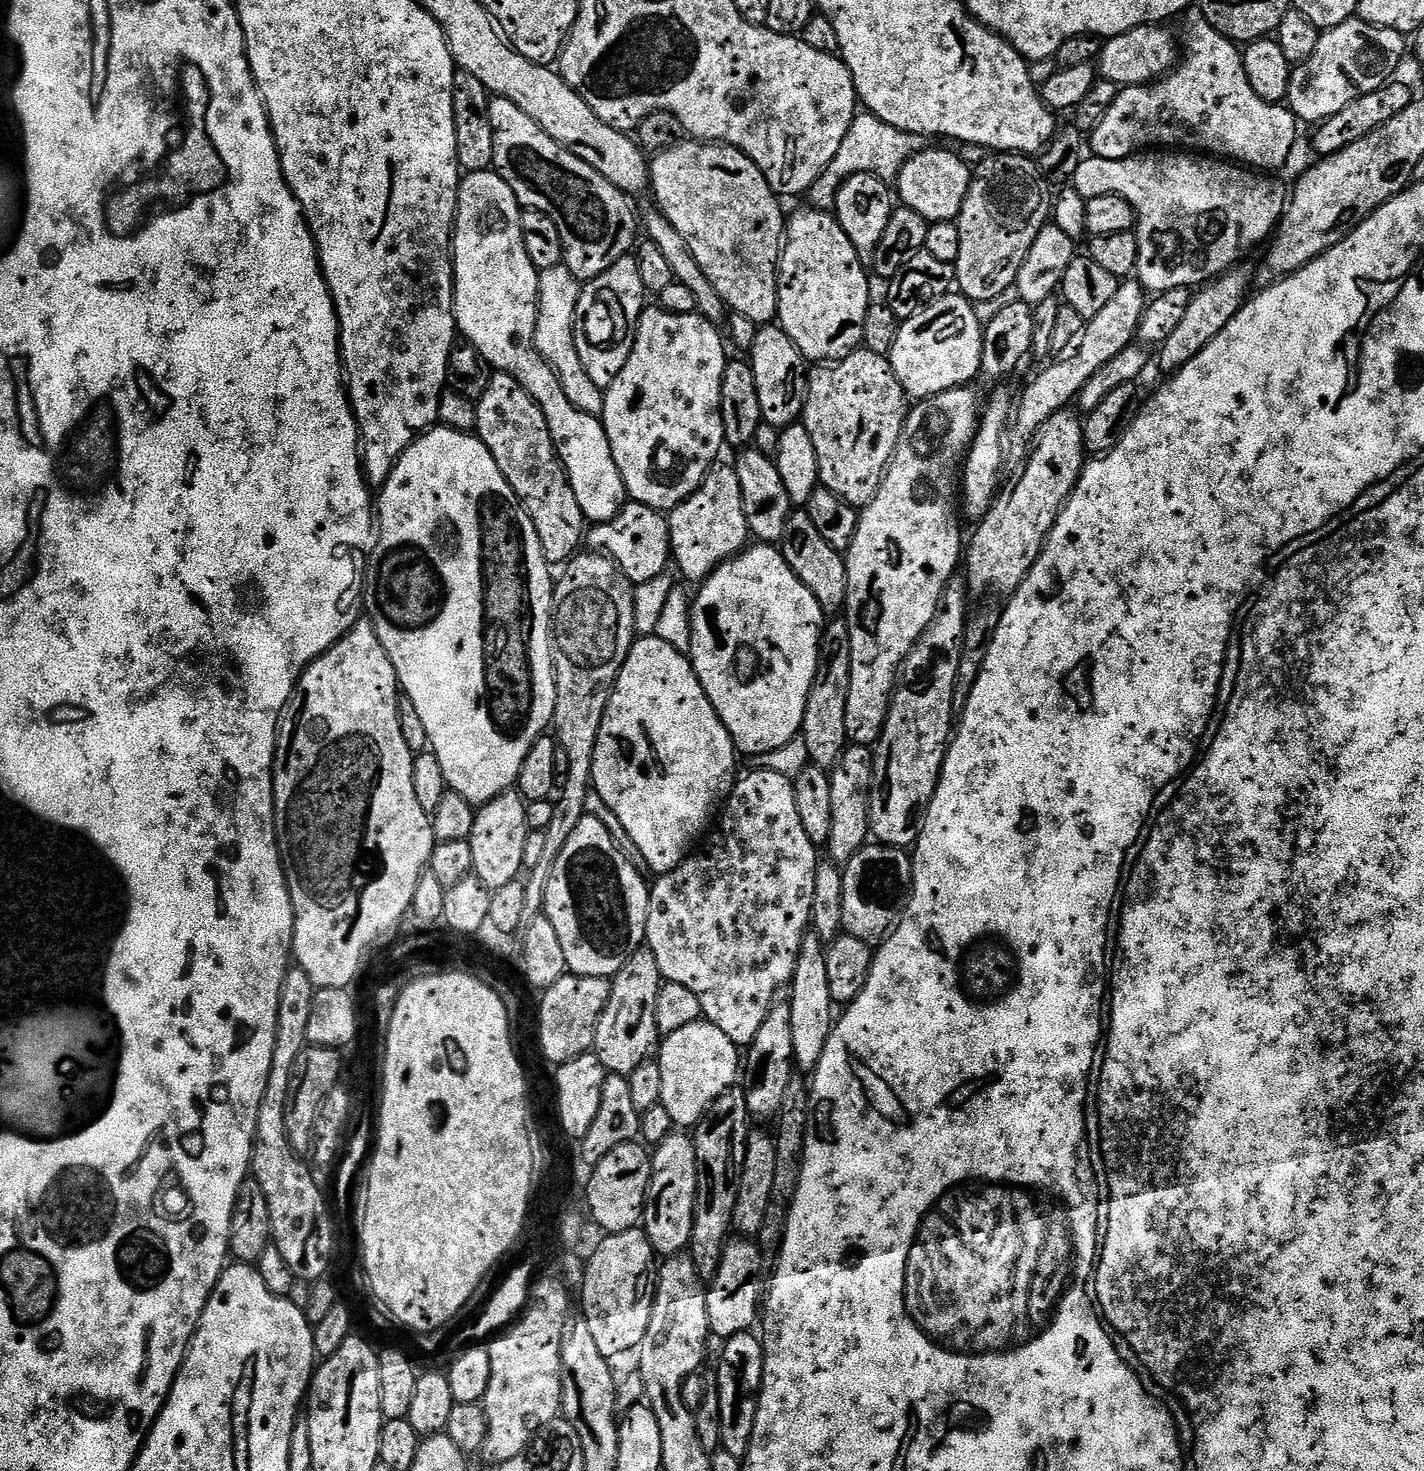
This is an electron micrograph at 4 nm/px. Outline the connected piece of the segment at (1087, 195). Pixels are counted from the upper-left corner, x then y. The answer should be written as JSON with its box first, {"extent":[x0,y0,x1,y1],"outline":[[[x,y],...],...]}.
{"extent":[1070,150,1286,294],"outline":[[[1152,150],[1147,154],[1127,156],[1124,160],[1089,155],[1080,160],[1070,184],[1085,201],[1099,196],[1117,196],[1120,199],[1117,201],[1132,209],[1138,246],[1134,276],[1140,279],[1139,287],[1145,293],[1159,294],[1175,288],[1195,289],[1223,276],[1229,268],[1237,267],[1251,248],[1258,247],[1264,239],[1267,241],[1275,233],[1286,207],[1286,188],[1284,192],[1283,186],[1268,176],[1271,175],[1220,158],[1201,158],[1196,154],[1161,154]]]}

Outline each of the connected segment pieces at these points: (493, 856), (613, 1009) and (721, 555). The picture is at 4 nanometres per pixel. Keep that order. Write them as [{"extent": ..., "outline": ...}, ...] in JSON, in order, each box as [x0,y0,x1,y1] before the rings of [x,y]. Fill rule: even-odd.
[{"extent":[470,791,529,890],"outline":[[[519,791],[503,792],[488,803],[479,805],[470,837],[474,854],[472,871],[485,888],[495,890],[517,879],[515,876],[525,867],[526,838],[529,831],[528,810]]]},{"extent":[592,946,662,1077],"outline":[[[641,946],[629,956],[627,962],[611,977],[612,989],[610,998],[602,1010],[602,1018],[598,1018],[598,1026],[594,1034],[592,1047],[596,1057],[602,1062],[605,1073],[614,1076],[631,1077],[644,1064],[648,1055],[653,1055],[658,1044],[658,1031],[656,1026],[655,1008],[662,987],[662,977],[658,970],[658,962],[654,962],[654,954],[646,946]]]},{"extent":[667,466,750,581],"outline":[[[713,466],[700,489],[667,513],[670,556],[688,580],[703,581],[717,565],[731,560],[749,543],[750,533],[742,506],[742,488],[735,467]]]}]

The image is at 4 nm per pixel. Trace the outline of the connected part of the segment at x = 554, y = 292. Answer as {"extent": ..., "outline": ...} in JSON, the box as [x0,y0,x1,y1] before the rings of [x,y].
{"extent":[536,263,604,418],"outline":[[[563,263],[553,268],[546,268],[540,272],[540,299],[536,313],[536,350],[548,361],[560,378],[560,385],[566,390],[566,398],[575,408],[582,409],[586,414],[600,418],[604,414],[604,392],[594,382],[590,382],[590,376],[582,366],[582,358],[578,358],[578,350],[574,346],[574,334],[572,333],[572,319],[576,317],[576,307],[580,297],[581,281]]]}

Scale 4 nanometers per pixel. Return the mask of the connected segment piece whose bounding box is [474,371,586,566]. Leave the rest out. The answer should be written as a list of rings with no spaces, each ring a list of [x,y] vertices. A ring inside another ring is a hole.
[[[493,371],[488,378],[486,390],[481,394],[476,405],[475,435],[494,454],[494,462],[498,462],[498,470],[506,482],[514,490],[519,507],[534,522],[534,530],[538,534],[538,542],[542,542],[542,554],[548,559],[549,565],[563,565],[577,555],[576,548],[586,536],[586,521],[582,510],[578,506],[578,498],[574,498],[574,490],[570,486],[568,476],[564,473],[564,466],[560,462],[560,455],[552,441],[544,411],[536,405],[534,398],[510,374]]]

